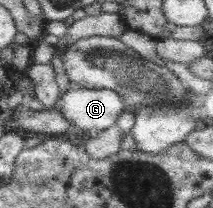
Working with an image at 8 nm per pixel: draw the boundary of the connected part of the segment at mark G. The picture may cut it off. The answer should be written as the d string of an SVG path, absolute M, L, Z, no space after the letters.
M70 86L61 90L58 106L66 120L82 137L88 130L106 130L116 125L118 116L125 109L125 101L112 89L87 89Z

